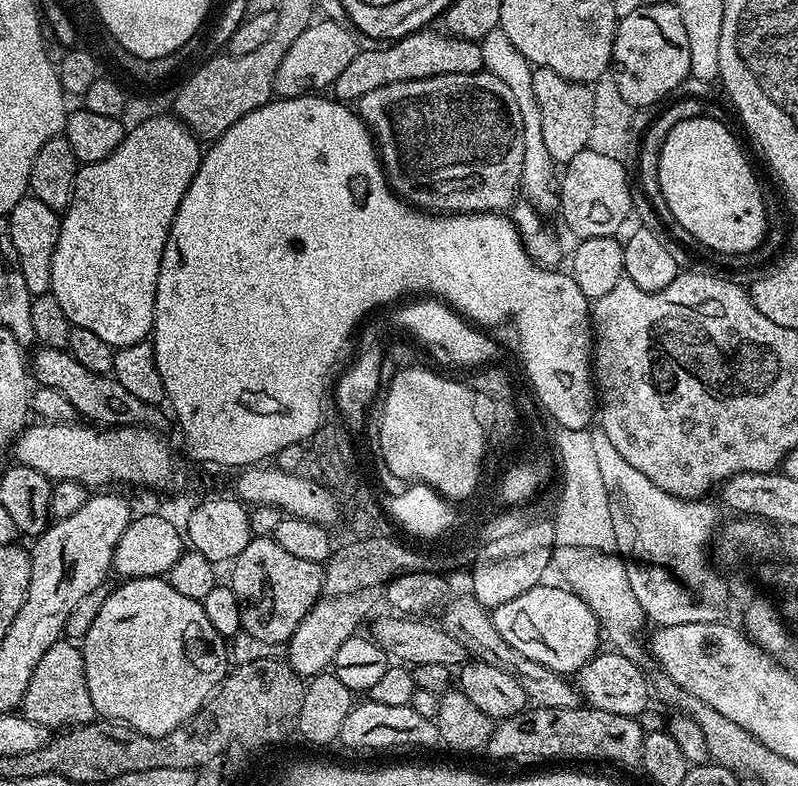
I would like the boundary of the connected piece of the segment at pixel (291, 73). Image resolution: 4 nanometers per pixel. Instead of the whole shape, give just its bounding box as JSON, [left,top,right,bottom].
[272,19,358,97]

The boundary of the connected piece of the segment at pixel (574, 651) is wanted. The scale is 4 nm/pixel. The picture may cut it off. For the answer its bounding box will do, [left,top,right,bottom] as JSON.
[491,583,601,674]

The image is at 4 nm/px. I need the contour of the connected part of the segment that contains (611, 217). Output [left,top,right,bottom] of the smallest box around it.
[558,148,632,238]

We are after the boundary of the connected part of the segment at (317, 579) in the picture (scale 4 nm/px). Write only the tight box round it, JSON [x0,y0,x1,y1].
[230,535,323,645]

